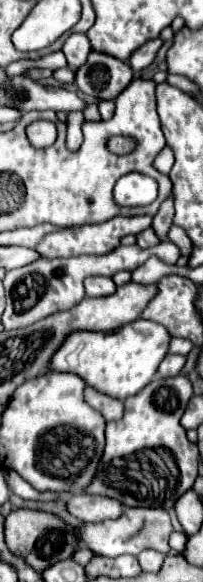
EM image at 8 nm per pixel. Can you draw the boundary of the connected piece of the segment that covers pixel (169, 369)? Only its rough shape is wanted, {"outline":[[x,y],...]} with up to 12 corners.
{"outline":[[167,355],[157,373],[161,377],[179,375],[185,357]]}

